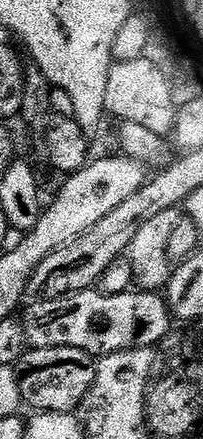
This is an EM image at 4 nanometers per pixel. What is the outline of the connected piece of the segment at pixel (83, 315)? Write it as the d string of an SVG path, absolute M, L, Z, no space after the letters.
M90 289L57 299L36 300L28 305L24 308L25 313L22 312L21 322L26 346L32 350L75 348L100 357L137 347L158 346L173 325L166 298L158 292L140 289L113 295Z

